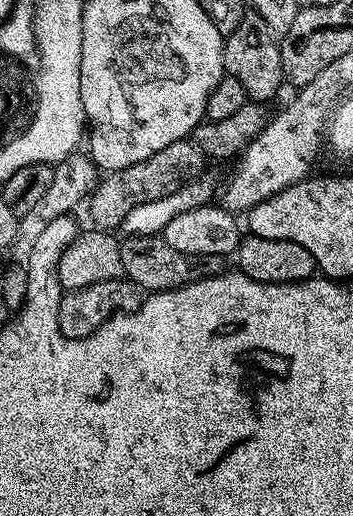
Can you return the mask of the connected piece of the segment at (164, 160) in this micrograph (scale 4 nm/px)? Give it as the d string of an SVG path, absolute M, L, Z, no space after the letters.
M194 139L173 142L173 146L165 146L165 150L157 150L153 158L145 158L145 162L137 162L137 166L129 166L120 172L104 175L96 183L95 190L89 197L91 216L99 223L96 225L100 229L118 229L125 222L125 214L129 214L129 210L134 210L145 202L153 202L156 198L165 198L191 180L196 180L205 171L203 163L205 163L203 151L196 146Z

